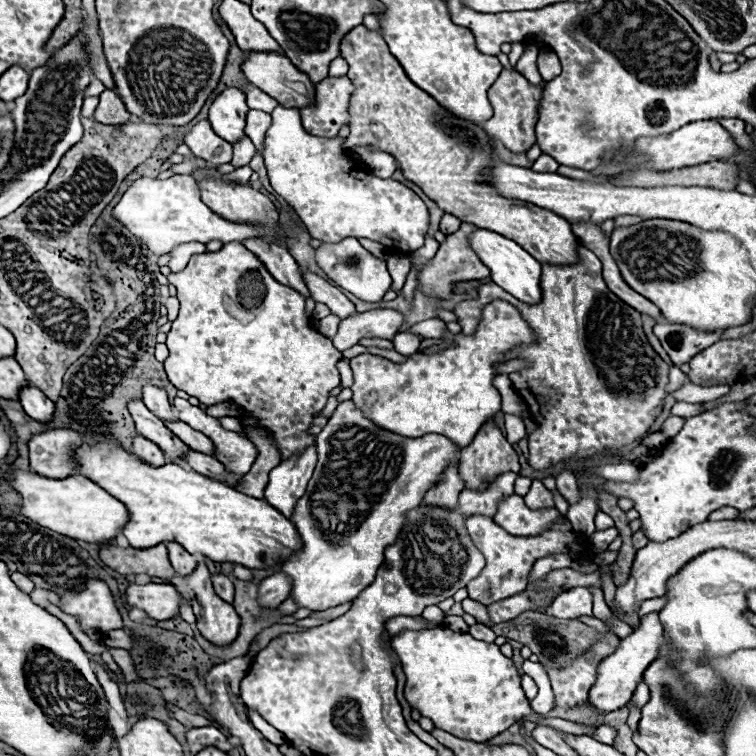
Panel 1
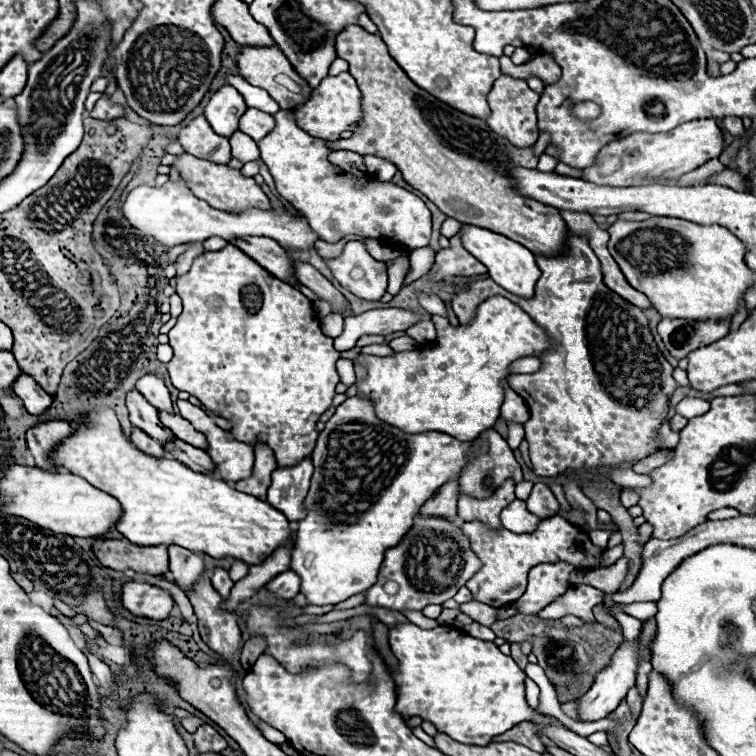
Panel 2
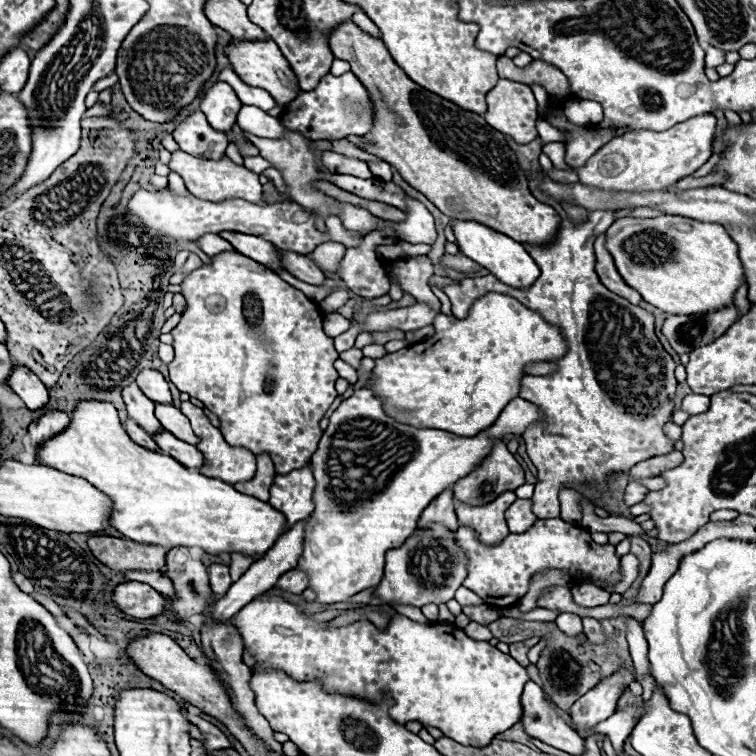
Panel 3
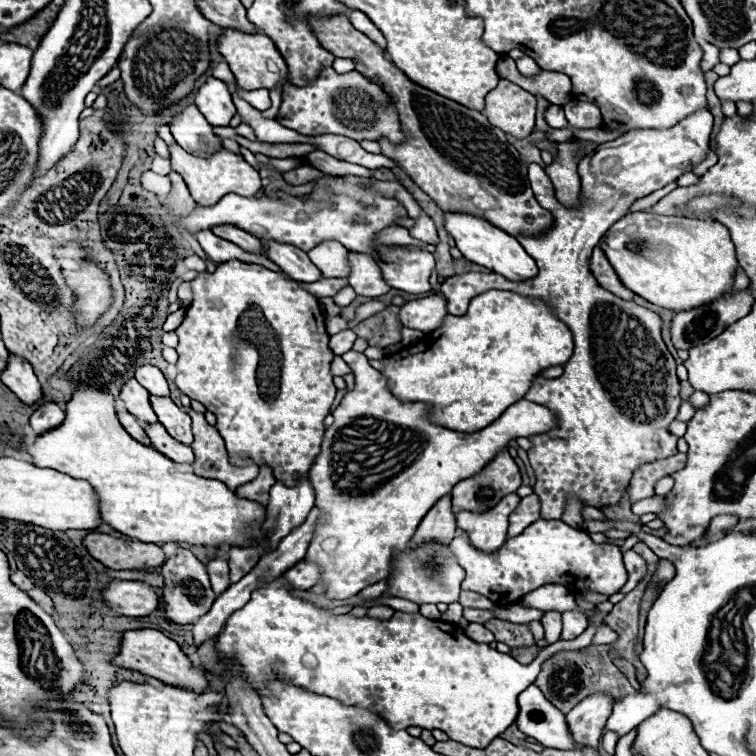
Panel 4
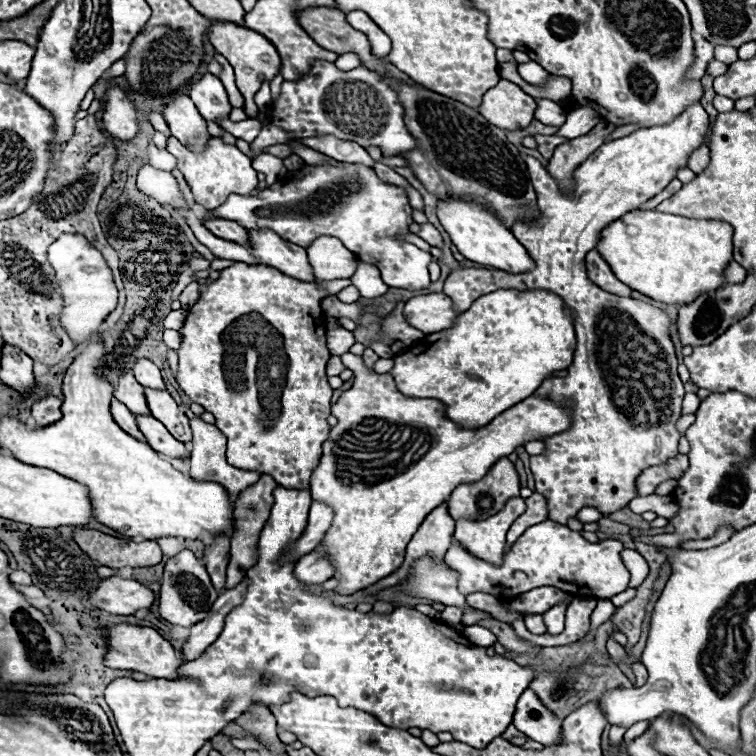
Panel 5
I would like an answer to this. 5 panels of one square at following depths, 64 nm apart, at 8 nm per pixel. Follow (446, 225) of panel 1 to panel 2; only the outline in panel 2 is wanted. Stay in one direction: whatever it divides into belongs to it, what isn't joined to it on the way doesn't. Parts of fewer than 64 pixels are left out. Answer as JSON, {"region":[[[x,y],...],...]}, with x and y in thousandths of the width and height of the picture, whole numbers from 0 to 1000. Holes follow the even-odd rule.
{"region":[[[593,287],[583,299],[583,310],[595,316],[607,307],[610,299],[608,294]]]}

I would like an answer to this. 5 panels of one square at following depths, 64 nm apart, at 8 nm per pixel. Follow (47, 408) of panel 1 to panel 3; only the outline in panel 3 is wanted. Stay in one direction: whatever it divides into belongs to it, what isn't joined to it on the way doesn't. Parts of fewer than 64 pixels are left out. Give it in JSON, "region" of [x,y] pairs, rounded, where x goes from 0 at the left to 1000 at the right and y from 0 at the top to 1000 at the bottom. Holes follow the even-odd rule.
{"region":[[[19,481],[16,495],[8,500],[8,508],[32,529],[40,542],[50,542],[63,532],[61,511],[34,484]]]}

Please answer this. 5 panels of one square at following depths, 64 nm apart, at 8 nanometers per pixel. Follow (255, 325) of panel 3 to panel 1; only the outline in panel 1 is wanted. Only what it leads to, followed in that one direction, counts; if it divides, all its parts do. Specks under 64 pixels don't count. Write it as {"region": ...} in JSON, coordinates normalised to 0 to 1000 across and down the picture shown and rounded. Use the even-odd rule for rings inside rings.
{"region":[[[302,320],[296,323],[288,333],[270,333],[270,336],[259,336],[251,341],[249,352],[241,357],[241,360],[228,360],[222,365],[222,373],[230,376],[235,381],[235,397],[238,397],[238,415],[235,421],[228,426],[228,437],[222,439],[222,447],[220,447],[220,458],[225,463],[225,471],[222,476],[217,479],[217,487],[220,487],[220,495],[222,495],[222,503],[235,513],[235,516],[243,516],[249,519],[251,524],[259,524],[267,534],[272,537],[283,537],[283,534],[291,534],[291,532],[304,532],[304,534],[312,534],[315,542],[317,542],[317,550],[312,550],[323,563],[328,563],[328,558],[339,558],[339,563],[349,563],[349,569],[357,569],[360,574],[360,582],[368,585],[370,590],[370,606],[381,606],[386,601],[397,601],[397,595],[402,595],[402,590],[413,590],[415,587],[415,574],[407,574],[407,566],[413,563],[413,556],[423,548],[423,542],[431,537],[434,532],[434,524],[437,524],[437,516],[450,511],[450,495],[444,489],[444,481],[455,474],[452,466],[447,466],[442,458],[439,458],[439,450],[426,444],[421,437],[413,434],[410,429],[410,418],[405,415],[405,394],[365,373],[360,368],[360,362],[352,357],[352,352],[331,333],[320,325],[320,320]]]}

